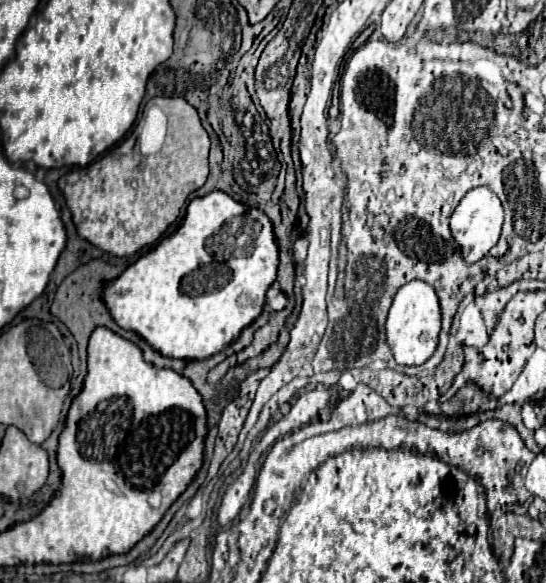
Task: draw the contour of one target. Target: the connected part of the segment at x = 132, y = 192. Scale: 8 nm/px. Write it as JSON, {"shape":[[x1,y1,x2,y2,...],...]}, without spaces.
{"shape":[[156,98,152,104,158,104,168,114,168,138,164,148,156,156,142,156,138,150,128,150,128,144,120,144,110,150,106,156,98,158,85,168,72,170,58,181,58,186,68,202,72,220,82,238,98,246,100,250,112,256,132,256,144,246,152,246,158,238,176,222,180,208,186,198,204,186,208,180,208,150,210,138,200,122,200,116,192,104,184,98]]}

